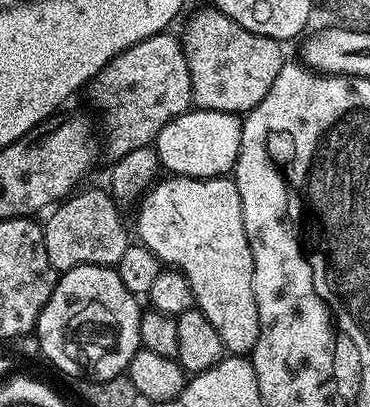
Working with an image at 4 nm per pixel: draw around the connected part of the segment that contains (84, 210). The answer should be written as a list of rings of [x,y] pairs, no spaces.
[[[107,189],[83,190],[65,198],[47,215],[48,222],[43,223],[46,256],[50,256],[50,264],[57,272],[79,266],[115,267],[130,244],[130,230],[120,219],[117,199]]]

